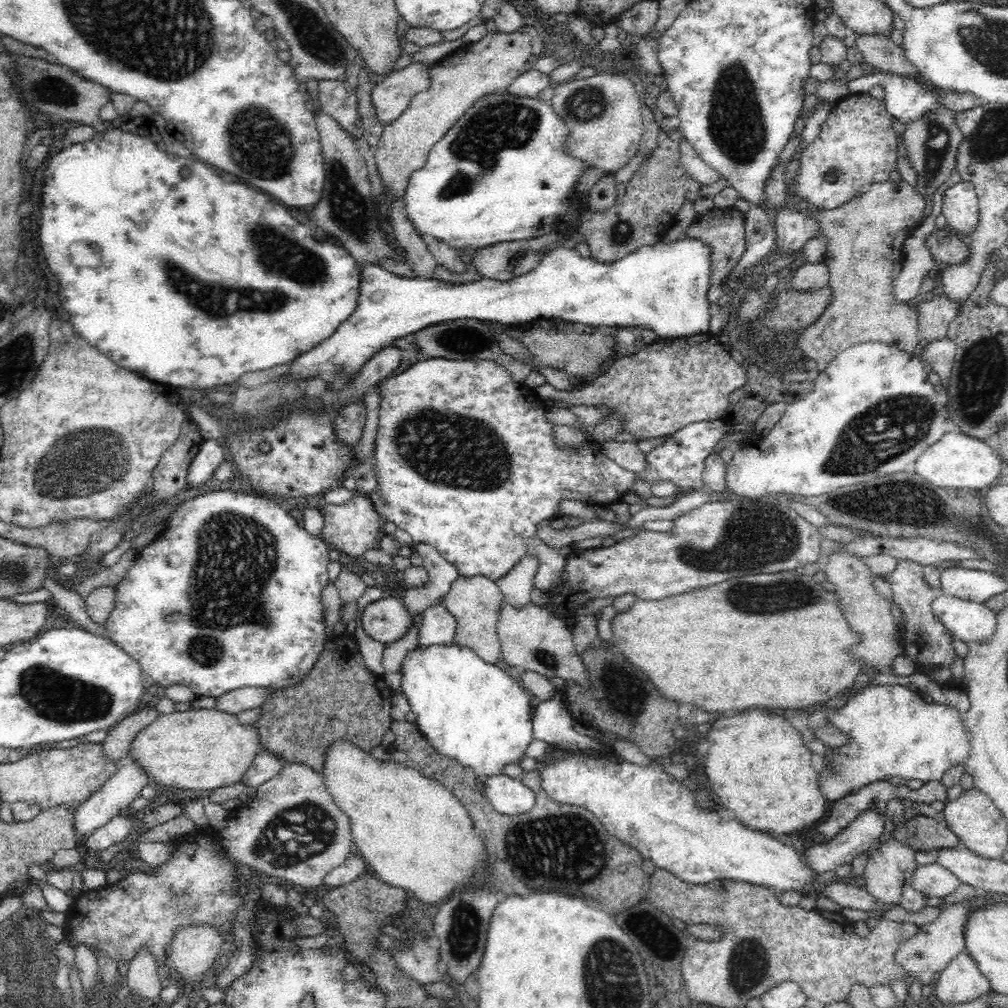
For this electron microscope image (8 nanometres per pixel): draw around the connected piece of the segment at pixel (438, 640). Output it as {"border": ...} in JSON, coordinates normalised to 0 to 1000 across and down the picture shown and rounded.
{"border":[[[440,596],[432,598],[420,607],[416,621],[416,641],[446,639],[452,627],[453,615],[444,607]]]}

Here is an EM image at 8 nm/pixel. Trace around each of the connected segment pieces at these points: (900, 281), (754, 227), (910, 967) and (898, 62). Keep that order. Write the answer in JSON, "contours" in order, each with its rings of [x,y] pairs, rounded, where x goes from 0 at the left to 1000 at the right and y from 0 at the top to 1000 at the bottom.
{"contours":[[[[946,171],[937,182],[933,183],[933,185],[929,187],[929,190],[927,190],[925,194],[926,204],[924,211],[920,215],[916,216],[915,220],[913,220],[911,224],[904,227],[904,231],[892,244],[892,248],[895,252],[895,263],[890,266],[891,273],[888,276],[886,284],[886,293],[891,301],[900,306],[907,301],[907,297],[911,294],[917,272],[921,272],[925,266],[926,254],[923,252],[923,249],[919,244],[919,239],[920,236],[930,227],[927,218],[929,218],[929,215],[935,210],[937,191],[940,187],[953,180],[954,178],[952,178],[952,174]]],[[[748,204],[738,211],[738,250],[725,276],[734,276],[738,266],[754,258],[758,259],[758,254],[769,245],[769,234],[767,212],[762,206]]],[[[956,894],[939,899],[927,915],[916,918],[908,930],[901,931],[893,937],[888,953],[915,977],[927,974],[929,964],[933,966],[952,943],[957,942],[956,925],[960,909],[960,896]]],[[[851,35],[848,47],[861,64],[876,73],[909,75],[909,66],[899,59],[895,47],[887,44],[881,35]]]]}

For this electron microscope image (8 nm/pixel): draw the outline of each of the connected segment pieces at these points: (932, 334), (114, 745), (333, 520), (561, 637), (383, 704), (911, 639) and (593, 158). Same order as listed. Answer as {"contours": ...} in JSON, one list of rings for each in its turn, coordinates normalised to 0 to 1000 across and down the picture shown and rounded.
{"contours":[[[[938,292],[928,294],[926,298],[913,301],[910,309],[912,319],[911,352],[916,359],[920,371],[926,369],[926,363],[914,355],[916,347],[926,343],[927,339],[939,335],[941,321],[946,317],[951,308],[951,301],[941,297]]],[[[143,702],[125,710],[106,726],[102,734],[103,749],[106,754],[117,754],[129,747],[130,738],[135,728],[151,718],[159,710],[155,702]]],[[[351,486],[349,493],[341,500],[324,500],[320,506],[321,524],[317,533],[329,544],[343,548],[347,552],[360,552],[369,545],[369,538],[376,529],[377,512],[370,502],[368,491],[358,486]]],[[[498,596],[493,617],[498,653],[506,661],[518,661],[521,665],[539,669],[548,677],[558,674],[569,676],[571,680],[583,682],[584,669],[567,637],[567,626],[563,618],[549,610],[542,601],[529,600],[511,603]]],[[[341,629],[325,635],[313,660],[306,665],[300,676],[284,684],[276,684],[259,700],[259,711],[253,722],[257,728],[258,742],[274,748],[287,758],[303,758],[314,767],[319,767],[321,748],[332,735],[345,735],[351,740],[367,746],[379,736],[379,730],[387,724],[390,712],[387,710],[387,692],[390,685],[380,672],[367,667],[361,659],[351,630]]],[[[898,554],[889,555],[889,563],[881,569],[873,569],[875,576],[883,579],[885,593],[883,596],[893,605],[891,622],[894,628],[892,636],[896,643],[896,650],[907,659],[908,667],[923,669],[928,663],[943,663],[950,653],[946,646],[945,627],[942,627],[935,616],[926,608],[925,596],[932,589],[932,585],[925,583],[917,573],[917,562]]],[[[593,73],[568,77],[549,85],[549,88],[551,92],[546,102],[563,126],[561,151],[565,155],[599,171],[611,171],[636,147],[638,105],[629,82],[623,76],[618,73]]]]}

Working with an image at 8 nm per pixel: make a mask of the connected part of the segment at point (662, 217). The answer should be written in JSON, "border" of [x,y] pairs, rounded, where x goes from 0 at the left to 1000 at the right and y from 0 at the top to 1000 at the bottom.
{"border":[[[659,127],[654,131],[652,143],[644,150],[643,155],[639,156],[632,168],[623,182],[621,191],[612,193],[611,200],[607,204],[603,204],[597,210],[574,212],[571,228],[579,234],[580,241],[584,244],[584,256],[593,260],[607,261],[629,251],[635,244],[649,243],[658,238],[681,199],[685,198],[688,202],[694,196],[698,196],[695,189],[699,184],[688,180],[681,172],[674,158],[674,143],[663,136]]]}

